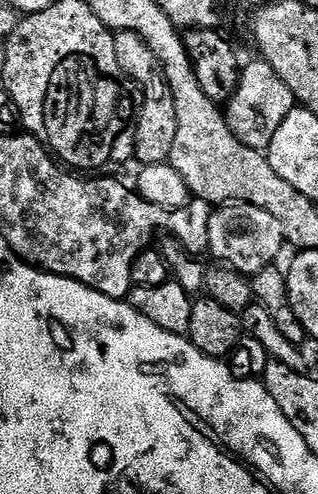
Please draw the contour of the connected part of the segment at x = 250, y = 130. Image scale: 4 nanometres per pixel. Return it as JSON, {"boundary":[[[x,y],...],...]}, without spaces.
{"boundary":[[[255,58],[252,64],[244,63],[239,73],[237,90],[231,93],[231,99],[225,105],[225,115],[229,130],[241,143],[250,148],[266,150],[273,142],[281,122],[297,107],[294,94],[277,78],[277,70],[269,66],[262,58]]]}

